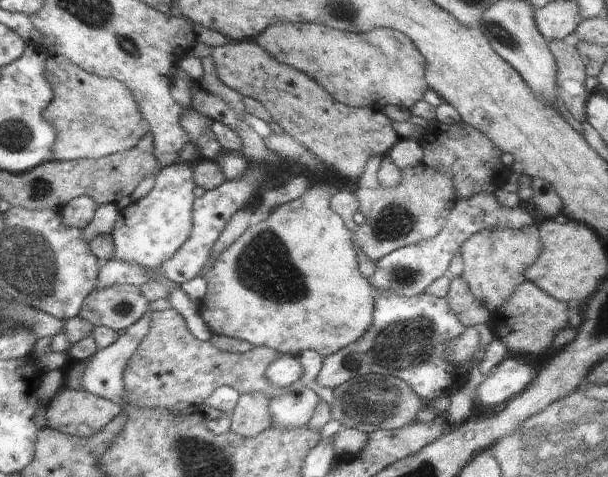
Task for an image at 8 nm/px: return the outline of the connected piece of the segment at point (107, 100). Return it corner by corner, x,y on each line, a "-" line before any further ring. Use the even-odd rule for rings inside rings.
47,55
44,66
54,91
54,98
47,106
45,115
58,131
52,149
55,159
75,161
83,157
97,159
103,155
123,153
135,147
150,131
132,91
121,85
121,81
85,73
65,56

